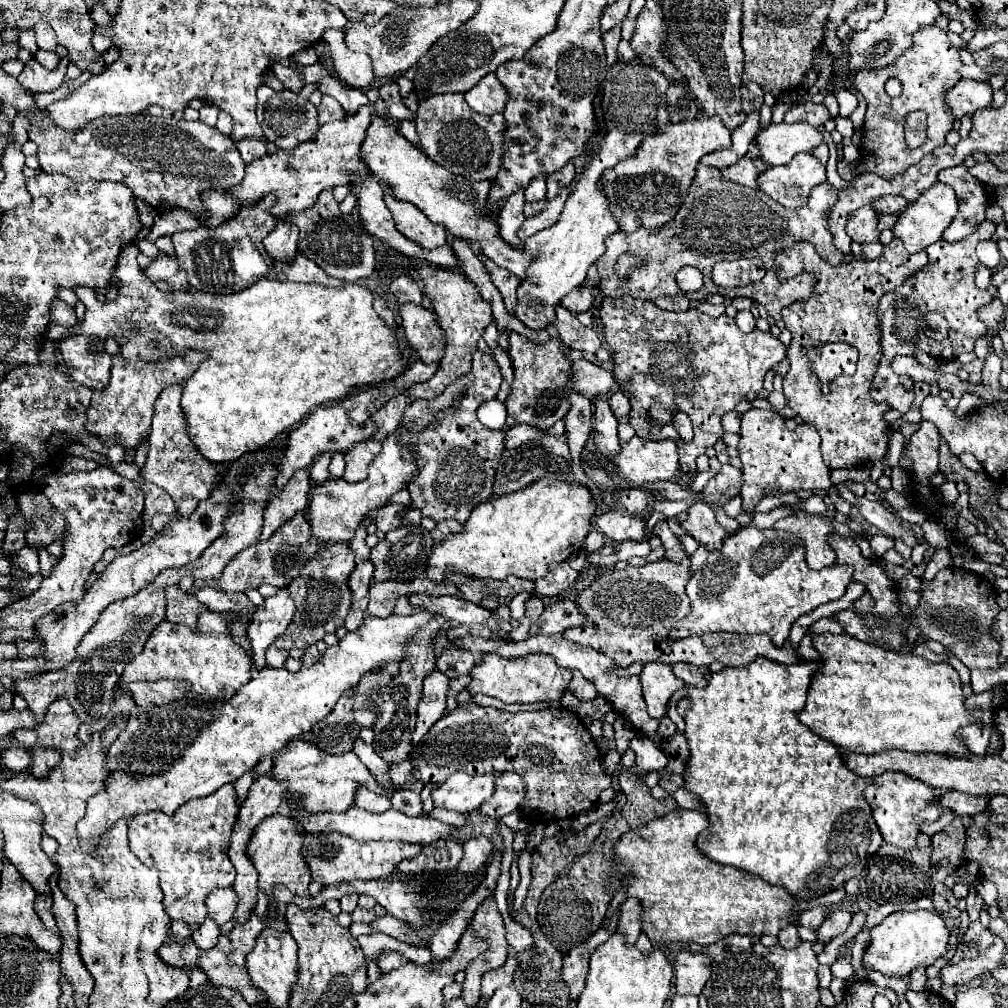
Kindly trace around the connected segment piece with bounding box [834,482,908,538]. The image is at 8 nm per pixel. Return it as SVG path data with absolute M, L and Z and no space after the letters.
M838 482L834 486L836 486L840 498L844 498L850 506L854 506L872 526L876 526L878 530L882 530L882 534L886 534L890 538L908 538L908 534L898 524L896 516L892 512L888 512L884 506L880 506L878 502L870 502L864 496L862 498L856 496L844 482Z

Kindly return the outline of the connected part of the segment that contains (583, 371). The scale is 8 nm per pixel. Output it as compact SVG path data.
M584 358L576 360L572 364L572 388L578 394L584 394L586 398L596 398L596 396L606 396L614 390L616 378L614 372L604 370L598 364L592 364Z

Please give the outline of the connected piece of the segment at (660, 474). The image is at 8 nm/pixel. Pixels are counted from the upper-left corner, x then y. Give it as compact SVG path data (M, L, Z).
M634 436L630 442L622 442L622 450L616 458L612 458L614 470L620 478L632 484L646 484L652 480L680 480L680 462L678 462L678 446L674 440L646 440Z

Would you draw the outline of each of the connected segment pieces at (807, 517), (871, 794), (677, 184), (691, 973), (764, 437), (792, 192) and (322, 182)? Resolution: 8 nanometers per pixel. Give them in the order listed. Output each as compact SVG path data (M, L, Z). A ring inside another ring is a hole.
M798 510L794 516L782 518L774 524L776 530L788 530L800 536L806 544L806 562L812 570L820 570L836 562L836 552L828 546L828 538L834 534L834 520L824 514L808 514Z
M896 770L876 776L874 784L870 784L864 790L864 794L866 794L868 804L872 806L872 816L880 828L882 838L904 850L918 846L920 824L924 820L936 820L940 816L940 802L936 800L936 790Z
M708 116L668 124L656 134L644 138L634 158L626 158L620 164L616 164L616 168L608 168L604 172L602 186L610 200L610 212L620 222L620 230L634 232L640 226L656 228L672 220L684 204L684 198L688 196L688 188L694 182L696 164L700 162L700 158L714 150L728 148L730 144L732 138L728 128L720 122L720 118Z
M680 950L674 958L674 984L678 994L700 994L710 978L712 958L702 952Z
M748 410L742 416L740 436L738 450L744 466L744 486L740 496L746 512L754 512L754 506L770 488L778 488L782 492L830 488L830 470L820 456L820 434L810 424L798 424L794 430L788 430L780 414L774 410Z
M796 154L784 166L770 166L758 178L758 188L786 208L808 204L808 194L814 186L826 182L826 164L812 154Z
M378 98L376 102L370 102L366 106L360 106L360 110L352 116L346 116L344 120L336 120L330 124L320 126L316 132L314 140L300 144L294 150L278 150L276 154L266 154L262 160L252 162L246 166L246 176L240 186L234 186L230 192L216 192L216 190L206 190L202 194L202 200L210 212L206 218L206 226L216 228L224 220L228 220L238 206L244 202L258 202L266 194L274 192L278 202L270 208L270 212L276 218L286 216L288 212L302 212L308 206L316 204L316 198L320 196L322 190L332 190L336 186L348 186L352 182L360 182L364 178L370 178L372 172L364 166L364 160L360 158L360 146L364 142L364 134L368 126L372 124L372 116L378 116L384 124L390 124L394 130L400 132L402 120L396 120L388 114L388 104L386 100ZM292 166L294 174L290 174L286 168Z

